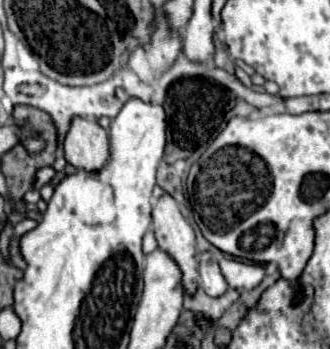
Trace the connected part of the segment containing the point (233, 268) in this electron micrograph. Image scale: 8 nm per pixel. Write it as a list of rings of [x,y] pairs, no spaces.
[[[224,256],[220,260],[220,268],[222,268],[222,274],[224,274],[228,286],[236,288],[236,290],[252,290],[266,278],[264,266],[246,264],[246,262],[234,260],[230,256]]]

